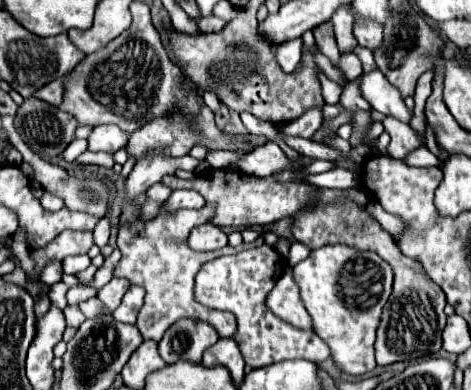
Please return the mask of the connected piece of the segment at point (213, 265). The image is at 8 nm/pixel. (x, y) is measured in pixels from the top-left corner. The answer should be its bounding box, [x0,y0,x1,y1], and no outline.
[195,244,329,368]

